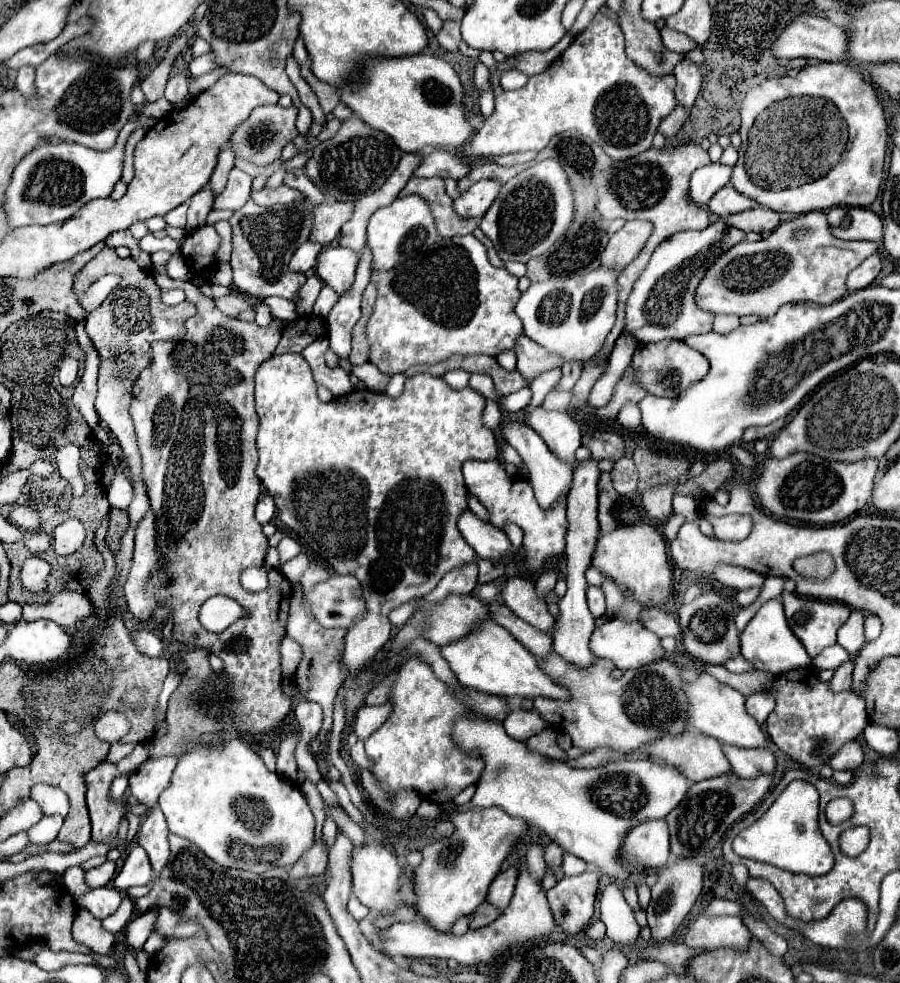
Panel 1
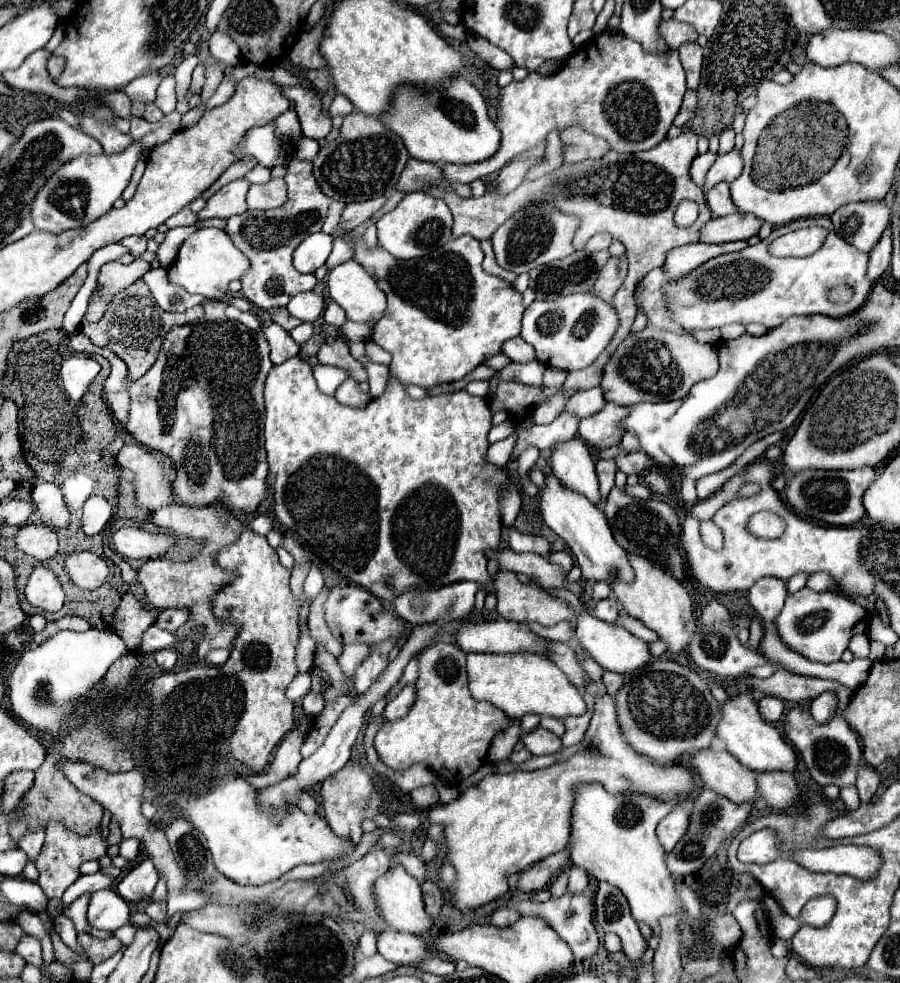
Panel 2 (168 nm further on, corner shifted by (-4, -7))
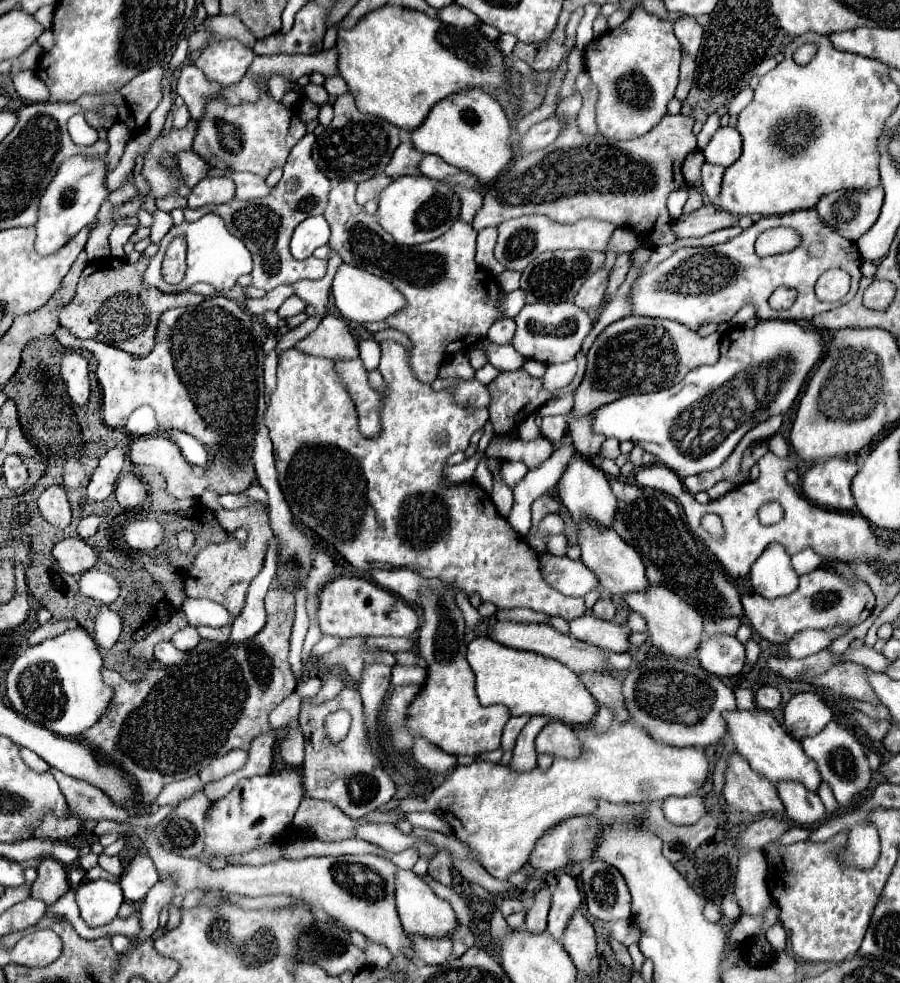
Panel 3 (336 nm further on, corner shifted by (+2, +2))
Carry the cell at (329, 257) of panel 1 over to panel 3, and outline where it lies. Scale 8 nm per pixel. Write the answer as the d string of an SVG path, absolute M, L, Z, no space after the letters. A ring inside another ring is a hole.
M342 264L334 276L332 282L332 294L334 294L334 304L338 308L338 312L346 318L346 320L354 320L354 322L380 322L388 316L392 316L394 312L398 312L400 308L404 308L404 296L390 286L386 280L358 268L352 264Z

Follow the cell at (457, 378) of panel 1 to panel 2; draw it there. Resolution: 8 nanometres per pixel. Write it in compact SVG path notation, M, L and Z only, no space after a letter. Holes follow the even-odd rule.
M472 381L466 385L466 391L472 393L472 395L480 395L480 397L488 397L488 389L490 389L490 383L488 381Z

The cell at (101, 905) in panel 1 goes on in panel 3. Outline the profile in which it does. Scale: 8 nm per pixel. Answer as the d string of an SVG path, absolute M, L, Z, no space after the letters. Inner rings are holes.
M108 880L82 882L82 886L76 890L76 904L80 908L80 916L90 928L110 924L116 918L122 902L124 894L120 886Z

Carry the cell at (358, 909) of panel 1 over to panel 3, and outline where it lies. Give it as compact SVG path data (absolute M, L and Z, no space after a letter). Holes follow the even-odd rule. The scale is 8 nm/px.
M368 942L364 952L366 952L366 960L368 960L370 966L388 966L390 960L392 960L392 954L384 944Z

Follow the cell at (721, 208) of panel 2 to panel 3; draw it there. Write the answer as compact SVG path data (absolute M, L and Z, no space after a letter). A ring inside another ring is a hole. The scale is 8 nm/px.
M708 162L702 166L702 188L708 194L712 204L718 202L722 176L724 176L724 168L722 166L714 166L714 164L708 164Z

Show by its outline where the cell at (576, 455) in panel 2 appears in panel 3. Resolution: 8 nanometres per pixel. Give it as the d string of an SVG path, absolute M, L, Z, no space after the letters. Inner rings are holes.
M576 454L576 458L572 458L572 462L568 464L568 470L564 470L560 478L560 484L556 484L556 490L558 490L560 502L564 504L566 510L570 510L576 522L580 518L592 518L600 526L606 526L606 528L612 526L612 518L616 512L616 498L608 486L606 474L600 468L596 468L586 456Z

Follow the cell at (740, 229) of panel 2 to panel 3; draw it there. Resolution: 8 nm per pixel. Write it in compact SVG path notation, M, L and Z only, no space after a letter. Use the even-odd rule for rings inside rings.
M704 204L696 212L676 220L674 232L678 238L700 238L720 228L728 228L736 224L738 224L738 218L734 214L728 214L726 210L720 210L712 204Z

